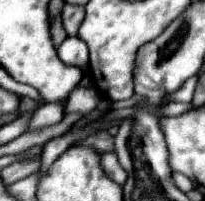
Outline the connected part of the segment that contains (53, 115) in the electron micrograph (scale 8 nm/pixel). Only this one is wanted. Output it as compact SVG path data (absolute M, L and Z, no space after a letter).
M49 103L49 105L41 105L39 109L33 111L31 119L29 119L29 127L27 131L41 131L45 127L57 125L63 117L63 107L59 103Z

